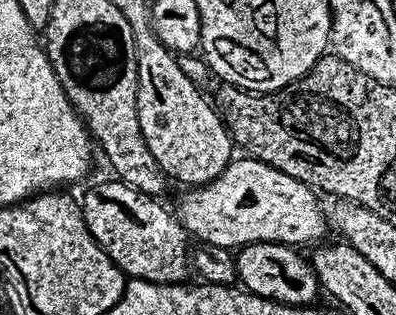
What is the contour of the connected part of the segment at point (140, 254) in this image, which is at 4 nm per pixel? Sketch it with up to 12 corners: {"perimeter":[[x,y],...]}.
{"perimeter":[[115,178],[80,213],[125,277],[178,284],[190,237]]}

